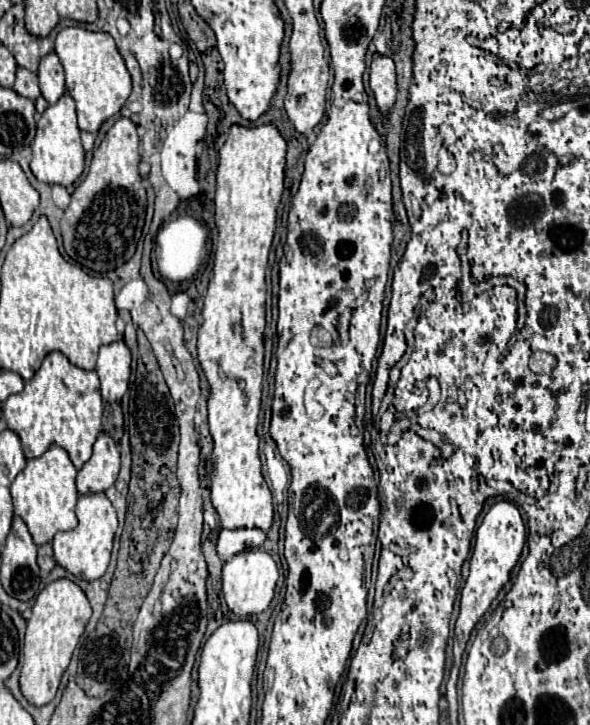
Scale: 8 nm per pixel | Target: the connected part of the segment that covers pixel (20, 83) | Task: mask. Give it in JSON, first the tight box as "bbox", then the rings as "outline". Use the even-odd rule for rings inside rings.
{"bbox":[13,67,41,101],"outline":[[[23,67],[17,69],[17,77],[15,77],[13,89],[15,89],[19,95],[23,95],[23,97],[27,97],[27,99],[33,99],[33,101],[41,95],[39,83],[37,83],[37,75],[31,73],[29,69],[23,69]]]}

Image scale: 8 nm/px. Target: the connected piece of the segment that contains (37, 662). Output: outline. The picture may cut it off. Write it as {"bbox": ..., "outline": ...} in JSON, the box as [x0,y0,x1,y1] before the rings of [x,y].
{"bbox":[21,579,91,705],"outline":[[[55,579],[37,595],[33,615],[27,621],[25,645],[23,645],[23,667],[21,667],[21,691],[33,705],[49,703],[59,687],[61,675],[65,673],[73,649],[85,631],[91,617],[91,605],[83,589],[69,579]]]}

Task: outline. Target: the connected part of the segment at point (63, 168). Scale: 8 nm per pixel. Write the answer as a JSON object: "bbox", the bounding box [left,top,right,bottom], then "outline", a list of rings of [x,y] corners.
{"bbox":[31,93,85,185],"outline":[[[63,93],[61,99],[53,105],[47,105],[45,113],[41,115],[37,123],[37,135],[31,143],[33,157],[31,157],[31,171],[33,175],[49,185],[73,185],[81,173],[83,173],[83,161],[85,151],[81,147],[79,139],[79,127],[77,127],[77,115],[75,115],[75,101],[69,93]]]}

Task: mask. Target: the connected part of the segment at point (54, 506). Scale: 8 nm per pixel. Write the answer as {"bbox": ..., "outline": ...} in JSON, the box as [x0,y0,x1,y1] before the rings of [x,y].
{"bbox":[11,445,79,545],"outline":[[[51,445],[41,457],[27,459],[27,467],[11,483],[15,515],[23,517],[37,545],[51,541],[57,531],[75,529],[77,525],[75,503],[79,497],[75,489],[75,475],[77,475],[77,469],[71,463],[67,451],[61,449],[59,445]]]}

